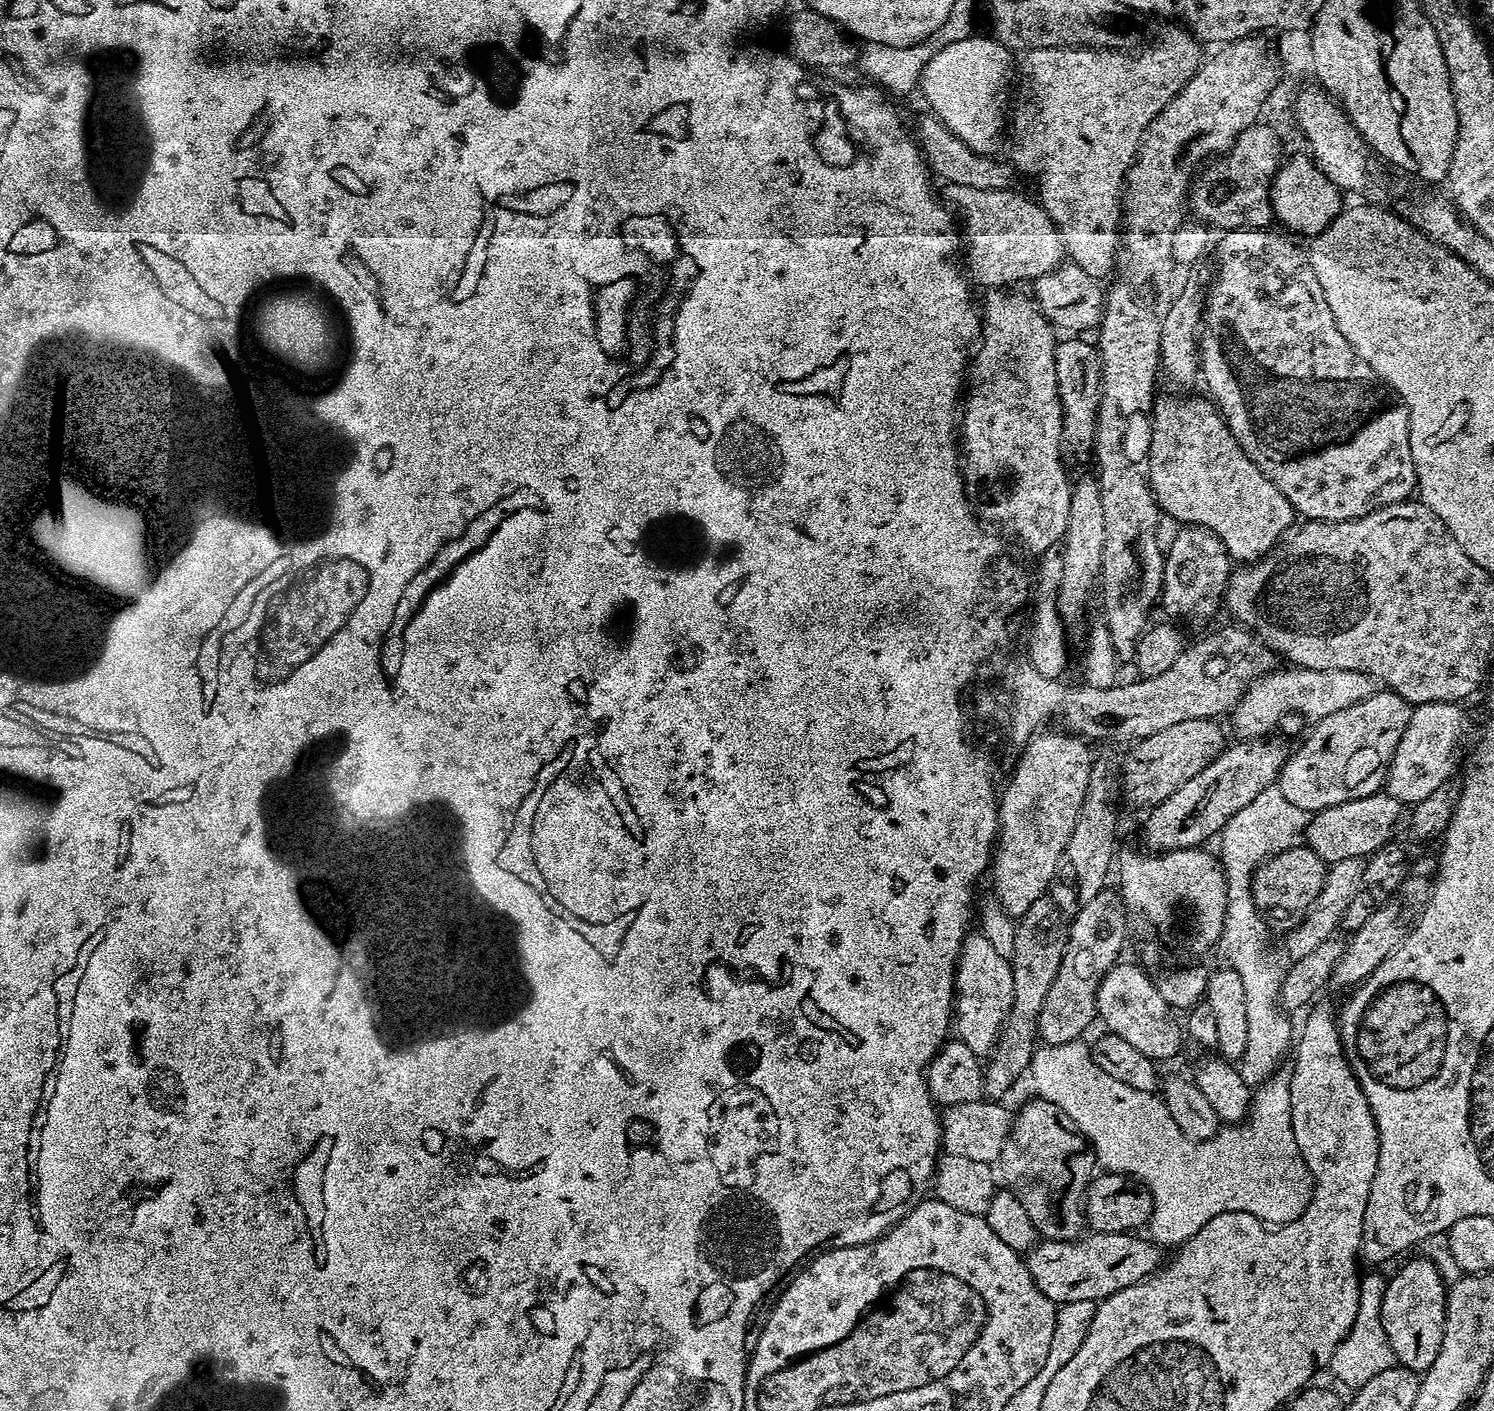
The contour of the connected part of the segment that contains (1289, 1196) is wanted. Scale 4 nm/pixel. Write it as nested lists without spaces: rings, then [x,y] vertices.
[[[1079,1039],[1037,1047],[1028,1064],[1027,1075],[1032,1076],[1035,1095],[1058,1106],[1071,1127],[1088,1141],[1095,1163],[1099,1167],[1101,1164],[1104,1172],[1117,1172],[1148,1189],[1152,1216],[1148,1219],[1146,1232],[1155,1243],[1178,1246],[1210,1218],[1223,1212],[1254,1214],[1254,1218],[1269,1226],[1288,1224],[1304,1213],[1314,1191],[1314,1172],[1294,1142],[1287,1071],[1274,1073],[1257,1092],[1255,1089],[1251,1093],[1243,1122],[1221,1127],[1206,1140],[1191,1140],[1180,1133],[1178,1122],[1170,1118],[1170,1110],[1166,1110],[1159,1095],[1134,1090],[1134,1086],[1126,1086],[1126,1082],[1110,1078],[1110,1074],[1105,1074],[1093,1062],[1089,1045],[1084,1043]]]

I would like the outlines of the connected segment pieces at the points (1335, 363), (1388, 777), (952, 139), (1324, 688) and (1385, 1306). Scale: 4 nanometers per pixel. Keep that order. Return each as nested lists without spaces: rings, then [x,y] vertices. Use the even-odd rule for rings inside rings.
[[[1238,228],[1225,231],[1221,235],[1224,237],[1216,248],[1220,269],[1217,270],[1212,285],[1207,285],[1204,313],[1198,333],[1198,372],[1202,380],[1204,376],[1204,384],[1209,392],[1207,395],[1220,409],[1221,416],[1250,462],[1254,462],[1254,466],[1262,470],[1262,474],[1270,478],[1270,482],[1274,482],[1278,490],[1282,490],[1282,494],[1290,502],[1293,513],[1300,515],[1301,512],[1304,520],[1342,522],[1365,516],[1367,512],[1387,504],[1400,504],[1409,499],[1417,487],[1416,468],[1412,465],[1411,454],[1408,453],[1408,411],[1395,395],[1389,394],[1381,387],[1378,377],[1368,369],[1367,364],[1363,364],[1356,357],[1356,351],[1348,345],[1346,338],[1342,338],[1332,315],[1321,301],[1308,267],[1305,249],[1301,245],[1299,248],[1298,245],[1291,244],[1287,240],[1289,239],[1287,235],[1279,236],[1272,231]]]
[[[1439,700],[1429,704],[1418,704],[1412,709],[1412,717],[1404,728],[1402,738],[1388,761],[1383,787],[1388,795],[1398,798],[1401,805],[1414,806],[1445,783],[1448,763],[1464,736],[1464,712],[1456,702]]]
[[[925,114],[917,122],[914,140],[918,145],[927,171],[935,179],[937,176],[938,179],[945,180],[945,185],[966,186],[967,188],[977,188],[978,190],[1011,189],[1013,187],[1012,176],[1014,177],[1014,169],[1011,163],[1005,162],[1003,159],[1001,159],[1002,161],[992,160],[996,158],[991,155],[983,156],[970,150],[934,115]]]
[[[1284,666],[1281,672],[1266,672],[1249,684],[1231,709],[1230,717],[1240,738],[1260,738],[1275,733],[1272,731],[1276,727],[1284,732],[1296,732],[1304,720],[1315,722],[1330,714],[1338,714],[1338,710],[1346,710],[1346,706],[1354,706],[1370,698],[1373,691],[1372,677],[1358,670],[1310,670]]]
[[[1428,1258],[1408,1260],[1393,1276],[1387,1277],[1380,1316],[1397,1365],[1423,1374],[1428,1371],[1434,1358],[1438,1358],[1444,1333],[1445,1295],[1446,1280]]]

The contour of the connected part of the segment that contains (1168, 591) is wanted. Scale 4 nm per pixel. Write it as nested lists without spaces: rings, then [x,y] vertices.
[[[1196,524],[1180,526],[1175,529],[1176,537],[1169,544],[1166,544],[1166,551],[1163,553],[1164,569],[1162,570],[1162,586],[1160,587],[1159,603],[1177,621],[1185,620],[1188,624],[1204,624],[1216,611],[1221,611],[1224,590],[1228,586],[1230,575],[1230,557],[1228,551],[1222,546],[1222,542],[1210,530],[1199,528]]]

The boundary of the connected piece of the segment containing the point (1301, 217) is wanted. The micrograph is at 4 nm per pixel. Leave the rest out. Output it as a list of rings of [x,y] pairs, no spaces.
[[[1304,154],[1293,160],[1285,159],[1276,169],[1268,198],[1272,204],[1273,217],[1277,221],[1281,220],[1289,228],[1289,233],[1297,232],[1303,238],[1311,238],[1326,231],[1332,219],[1342,210],[1340,189],[1335,188],[1326,178],[1326,174],[1319,172],[1316,165]]]

